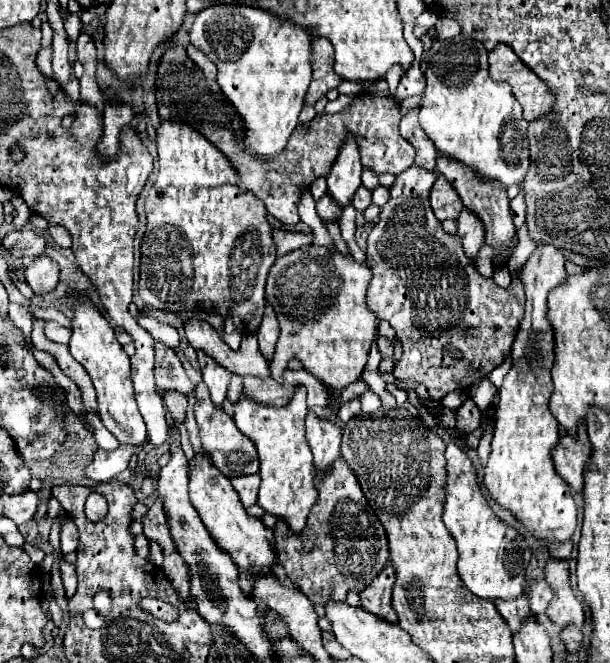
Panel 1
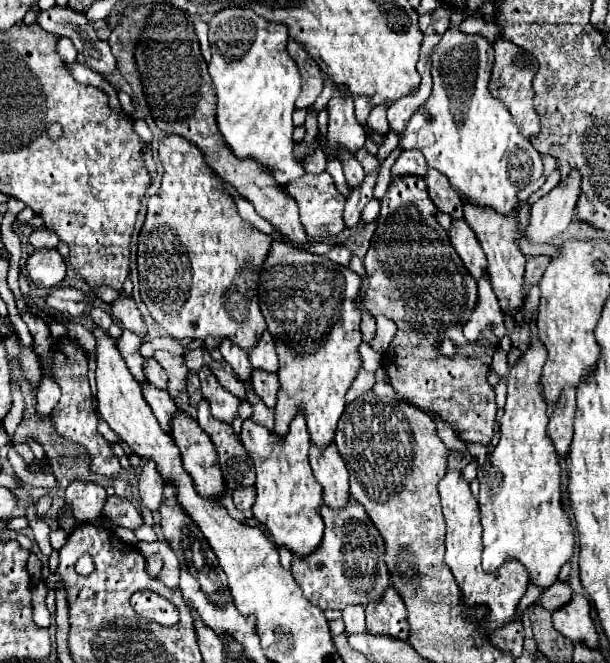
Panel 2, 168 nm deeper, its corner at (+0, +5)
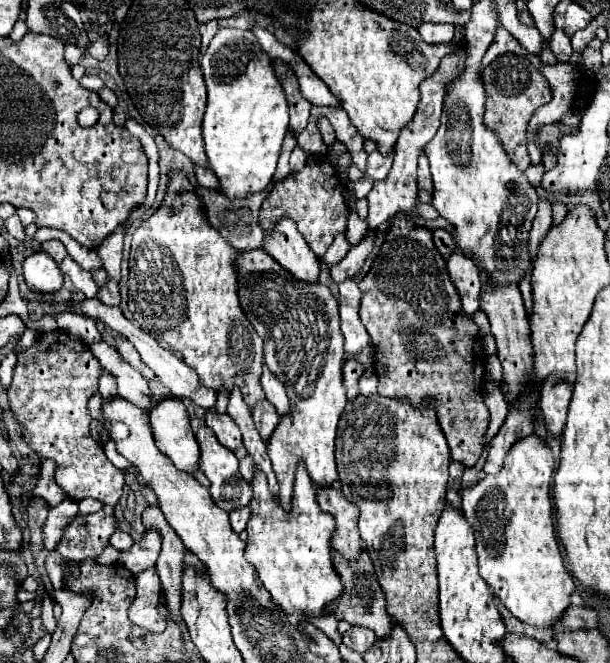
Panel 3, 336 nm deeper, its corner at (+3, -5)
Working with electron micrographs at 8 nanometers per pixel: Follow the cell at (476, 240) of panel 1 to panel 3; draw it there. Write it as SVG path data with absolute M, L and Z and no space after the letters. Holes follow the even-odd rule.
M455 250L447 260L449 276L453 278L453 284L457 286L457 292L461 294L463 310L467 316L471 316L475 310L479 310L479 294L481 294L481 278L479 268L475 262L471 262L469 256Z

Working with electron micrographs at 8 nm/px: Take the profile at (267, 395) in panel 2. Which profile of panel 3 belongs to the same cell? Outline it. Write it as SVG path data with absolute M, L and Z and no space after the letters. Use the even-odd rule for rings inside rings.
M261 400L261 402L257 402L257 406L253 406L251 412L253 412L253 420L255 420L255 426L257 426L261 438L267 442L269 434L275 430L275 426L279 422L277 408L273 408L273 404L269 404L267 400Z

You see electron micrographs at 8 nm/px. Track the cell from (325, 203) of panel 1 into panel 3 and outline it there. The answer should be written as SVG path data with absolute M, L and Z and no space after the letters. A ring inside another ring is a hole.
M307 164L301 172L291 172L283 182L279 182L265 198L261 212L259 212L259 220L261 220L263 230L271 230L275 226L275 222L283 216L295 220L303 238L311 246L311 250L321 258L327 252L327 248L331 246L335 234L339 230L345 230L349 210L343 200L343 186L339 184L335 170L331 170L331 168L313 170L313 168L315 166Z

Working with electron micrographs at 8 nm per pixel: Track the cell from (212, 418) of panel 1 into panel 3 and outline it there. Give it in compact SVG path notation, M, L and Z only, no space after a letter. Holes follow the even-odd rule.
M201 426L197 430L197 442L201 446L201 470L211 482L213 502L221 510L235 510L247 506L251 502L253 490L239 472L239 460L233 450L227 450L215 438L209 426Z

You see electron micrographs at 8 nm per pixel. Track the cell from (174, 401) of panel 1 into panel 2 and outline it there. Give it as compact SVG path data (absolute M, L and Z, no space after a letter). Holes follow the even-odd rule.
M146 358L144 362L144 374L146 378L156 386L156 388L168 388L168 378L164 368L154 360L154 358Z

